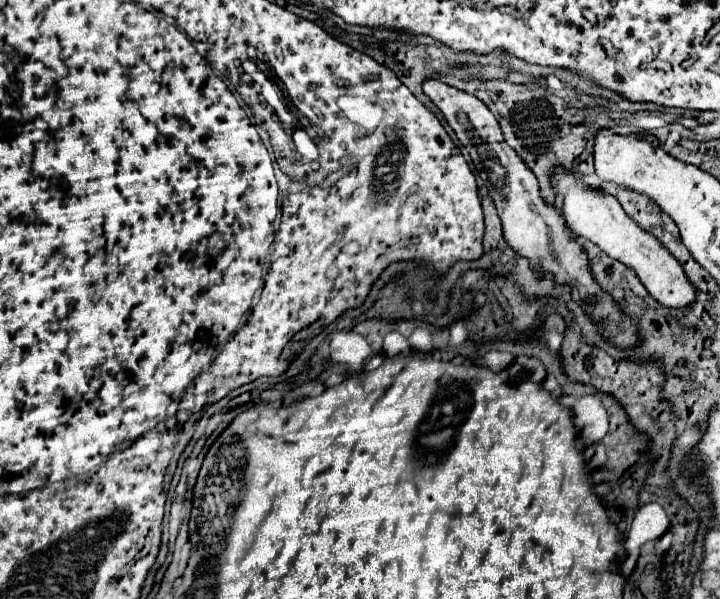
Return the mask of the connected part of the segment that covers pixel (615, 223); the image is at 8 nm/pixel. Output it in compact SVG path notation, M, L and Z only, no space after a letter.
M562 167L556 169L556 173L552 175L552 181L558 193L558 199L562 199L564 217L570 229L580 237L596 243L606 255L630 267L638 275L646 291L660 305L674 307L674 309L688 309L696 301L696 287L688 281L680 261L656 237L652 237L652 233L644 231L638 223L634 223L624 213L622 205L616 201L614 195L580 183L572 173L568 173Z

